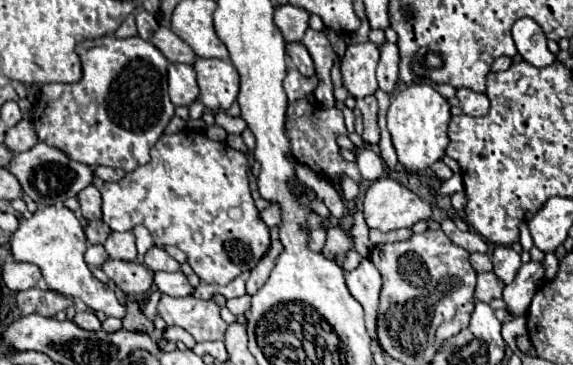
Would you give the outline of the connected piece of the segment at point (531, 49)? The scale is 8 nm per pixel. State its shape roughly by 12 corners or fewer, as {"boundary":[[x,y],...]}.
{"boundary":[[528,17],[516,21],[512,37],[518,53],[536,67],[556,57],[546,35]]}

